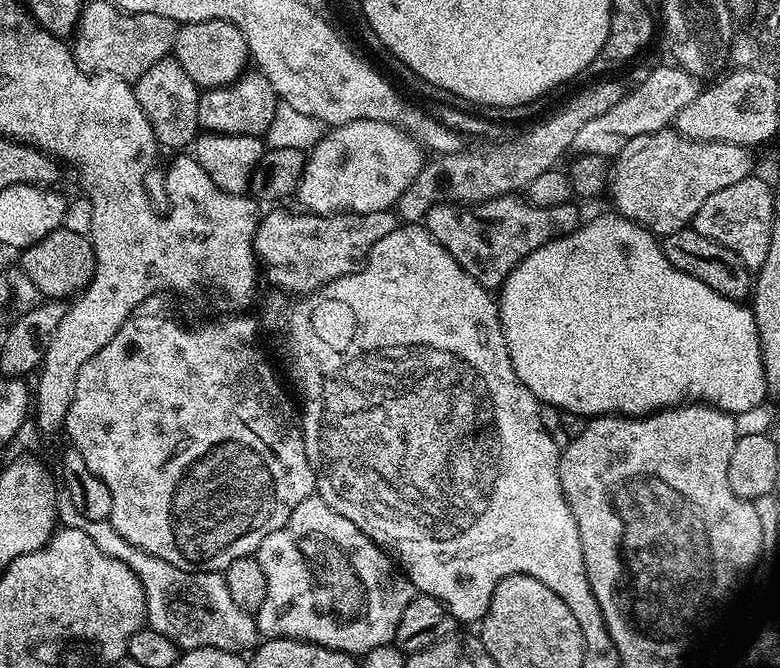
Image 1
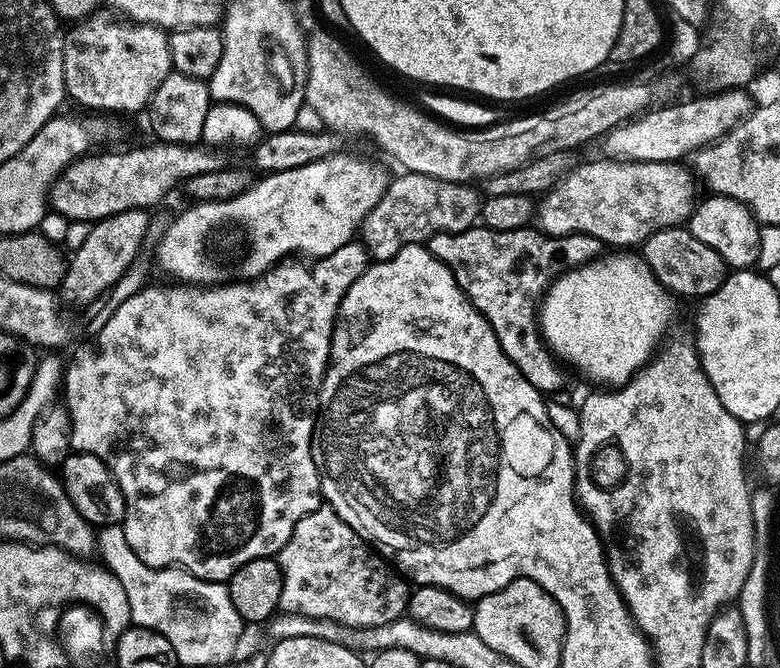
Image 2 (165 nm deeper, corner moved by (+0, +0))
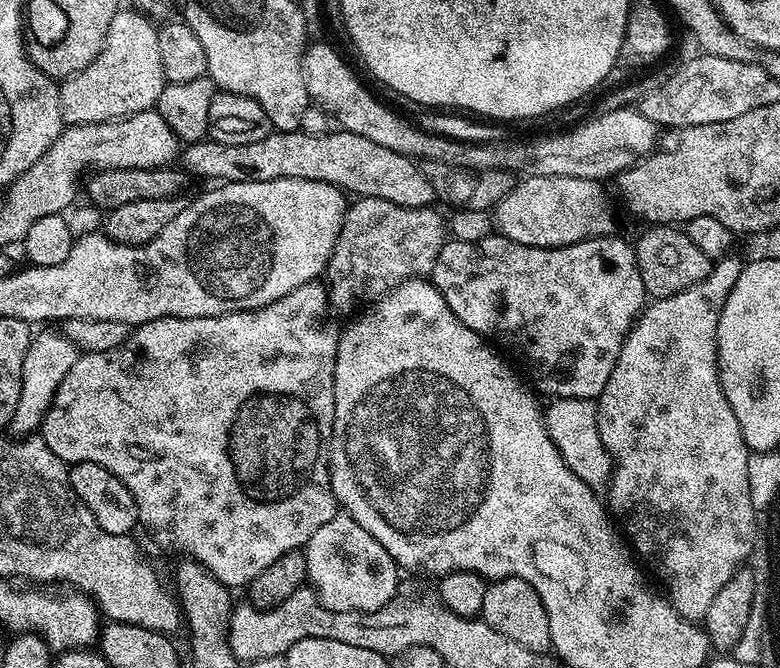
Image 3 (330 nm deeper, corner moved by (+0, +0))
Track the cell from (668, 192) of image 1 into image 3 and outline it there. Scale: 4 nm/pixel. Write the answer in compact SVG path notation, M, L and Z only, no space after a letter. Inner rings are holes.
M569 176L523 177L524 184L513 183L510 194L494 209L494 228L499 235L535 248L561 248L591 236L615 233L616 220L599 183Z

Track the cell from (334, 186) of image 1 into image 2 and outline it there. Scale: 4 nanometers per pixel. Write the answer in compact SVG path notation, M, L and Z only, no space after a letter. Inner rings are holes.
M339 154L327 156L318 162L310 162L306 166L298 166L294 170L273 172L260 179L253 183L250 190L238 194L234 198L193 203L191 205L193 208L186 209L181 216L177 215L173 219L172 225L166 230L165 238L159 244L158 258L160 262L162 260L168 271L173 272L180 279L177 281L187 282L192 286L219 286L225 282L247 282L257 276L263 276L269 268L281 263L285 258L291 257L288 256L291 252L309 252L312 258L334 254L334 250L353 243L355 236L352 235L355 232L357 235L361 231L365 218L370 214L370 210L374 210L374 206L378 206L382 194L390 183L390 176L384 173L382 165L375 164L372 160L363 160L360 156L339 156Z

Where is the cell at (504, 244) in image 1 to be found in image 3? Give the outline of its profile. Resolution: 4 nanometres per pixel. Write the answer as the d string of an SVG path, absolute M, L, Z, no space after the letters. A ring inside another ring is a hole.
M499 234L487 236L478 242L462 242L461 240L449 239L440 248L438 258L434 262L430 273L430 279L435 284L436 289L439 292L443 292L450 310L462 323L470 326L470 330L474 330L478 335L484 337L485 340L503 349L517 365L520 363L532 375L533 385L531 384L531 387L541 397L544 395L548 396L547 398L555 398L557 400L582 398L583 400L595 401L600 397L602 390L606 386L606 382L610 378L610 370L614 370L614 362L618 362L618 354L622 350L624 340L628 336L628 331L632 329L636 317L640 315L646 304L644 283L636 265L635 247L629 241L627 244L620 237L620 234L591 236L588 240L579 240L570 246L562 246L561 248L535 248L534 246L526 246Z

